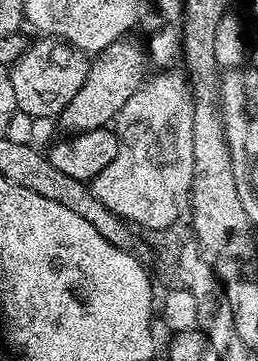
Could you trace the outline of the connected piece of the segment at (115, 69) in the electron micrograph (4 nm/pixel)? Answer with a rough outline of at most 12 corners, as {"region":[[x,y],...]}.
{"region":[[105,46],[66,97],[64,133],[108,127],[145,83],[149,56]]}

